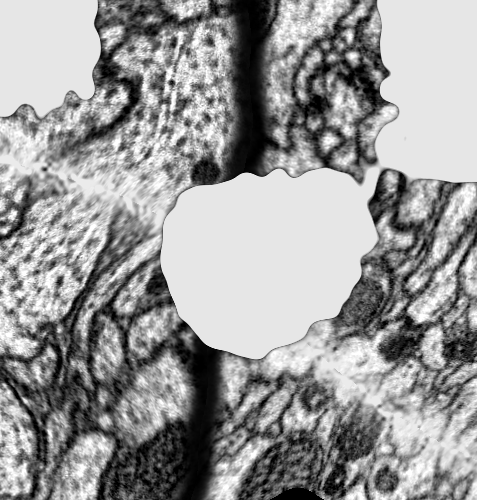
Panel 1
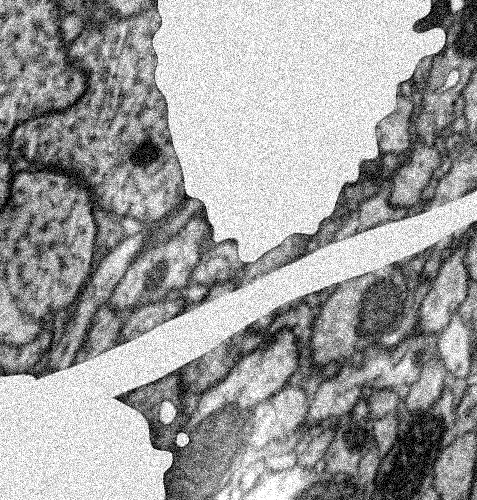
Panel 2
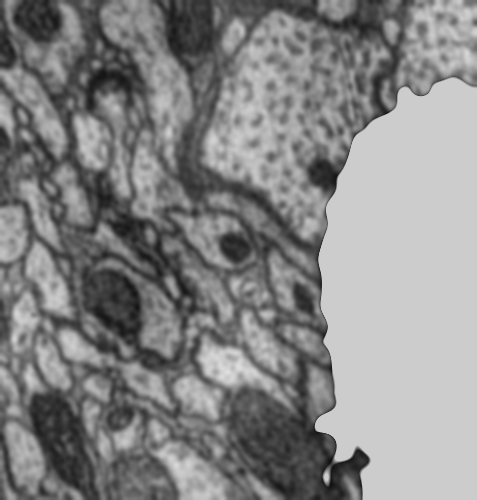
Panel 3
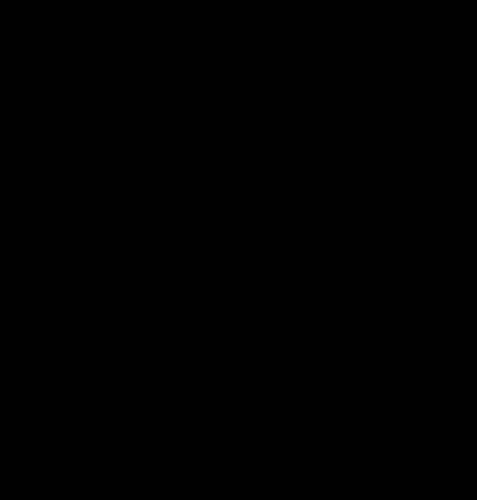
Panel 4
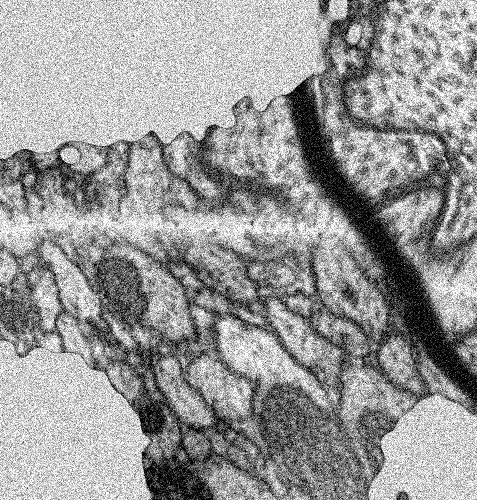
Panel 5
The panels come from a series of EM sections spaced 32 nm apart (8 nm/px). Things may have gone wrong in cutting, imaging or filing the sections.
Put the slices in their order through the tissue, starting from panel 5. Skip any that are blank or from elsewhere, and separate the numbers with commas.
5, 3, 2, 1

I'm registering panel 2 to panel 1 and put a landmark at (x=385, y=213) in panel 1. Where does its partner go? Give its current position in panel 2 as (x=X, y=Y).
(x=381, y=190)

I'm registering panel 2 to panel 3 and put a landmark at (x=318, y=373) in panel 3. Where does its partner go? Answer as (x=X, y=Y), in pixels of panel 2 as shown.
(x=160, y=389)

